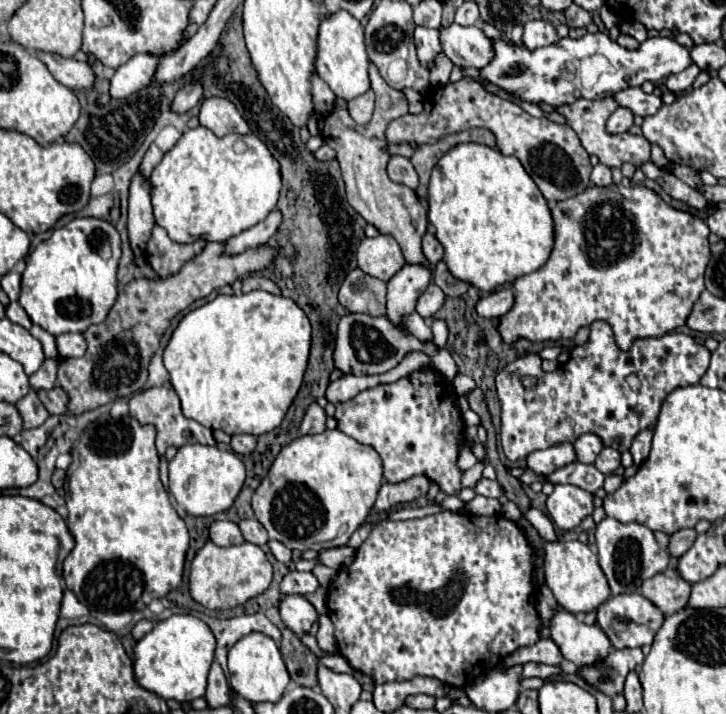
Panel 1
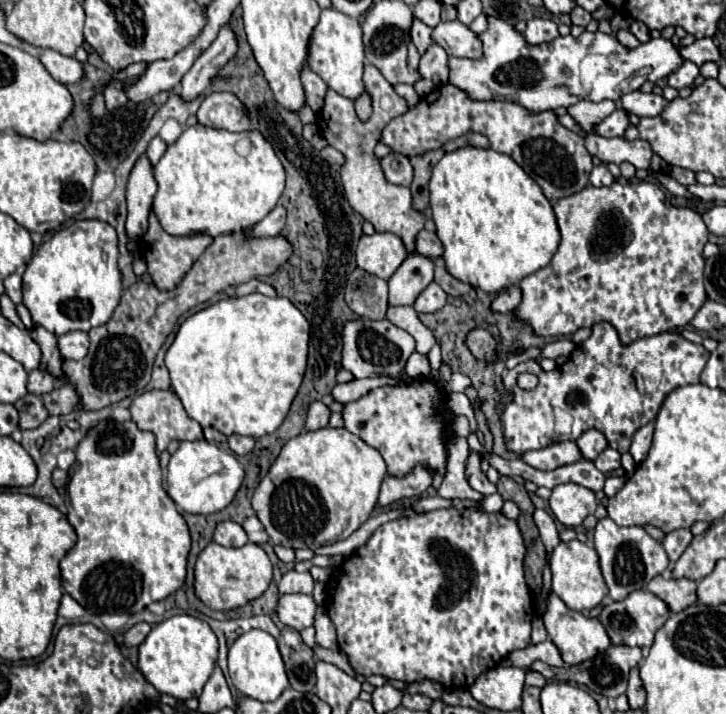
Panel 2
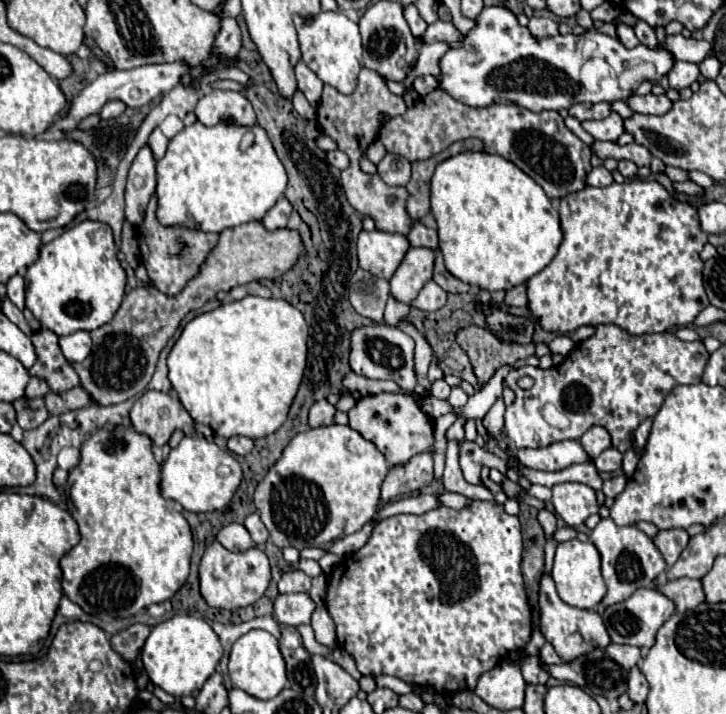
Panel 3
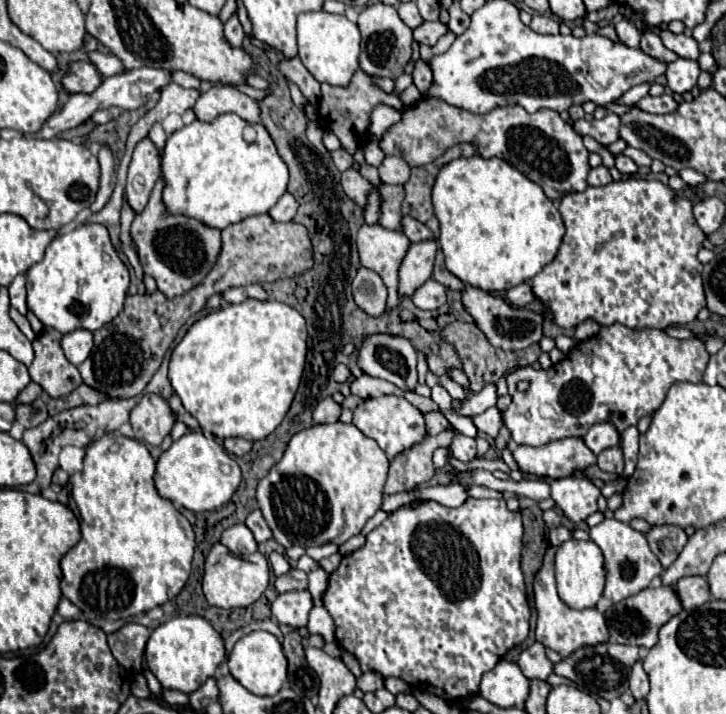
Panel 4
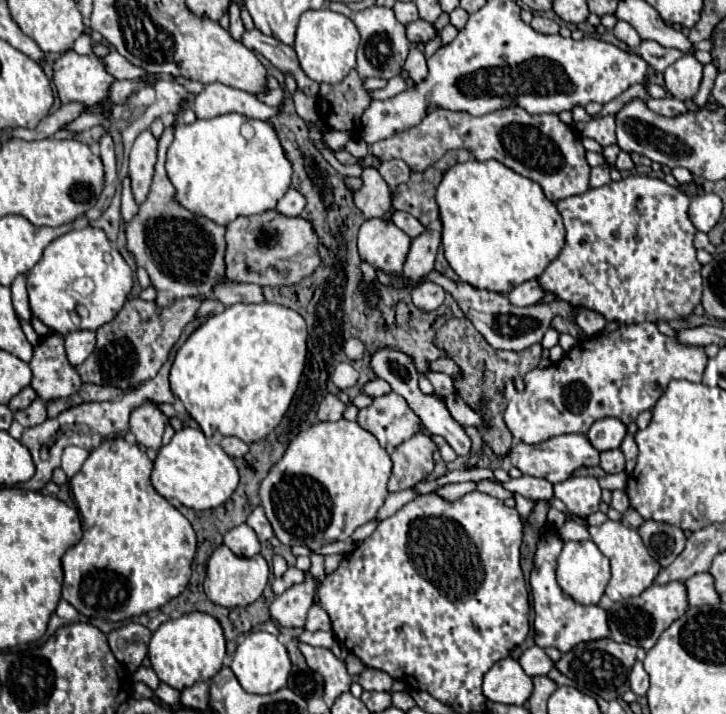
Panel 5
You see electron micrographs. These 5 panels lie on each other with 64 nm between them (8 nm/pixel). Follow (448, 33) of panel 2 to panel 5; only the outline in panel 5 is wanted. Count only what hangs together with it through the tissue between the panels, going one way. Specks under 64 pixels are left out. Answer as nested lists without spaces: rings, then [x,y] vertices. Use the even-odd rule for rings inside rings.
[[[416,20],[412,24],[406,26],[406,32],[408,32],[408,40],[414,42],[414,44],[420,44],[420,42],[430,42],[438,36],[438,30],[432,22],[426,22],[426,20]]]

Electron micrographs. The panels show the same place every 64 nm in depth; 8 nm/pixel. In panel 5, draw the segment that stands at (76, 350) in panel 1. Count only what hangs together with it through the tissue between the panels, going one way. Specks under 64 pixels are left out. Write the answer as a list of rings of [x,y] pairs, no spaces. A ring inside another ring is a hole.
[[[76,330],[64,336],[64,348],[66,356],[72,366],[82,364],[96,346],[96,334],[92,330]]]

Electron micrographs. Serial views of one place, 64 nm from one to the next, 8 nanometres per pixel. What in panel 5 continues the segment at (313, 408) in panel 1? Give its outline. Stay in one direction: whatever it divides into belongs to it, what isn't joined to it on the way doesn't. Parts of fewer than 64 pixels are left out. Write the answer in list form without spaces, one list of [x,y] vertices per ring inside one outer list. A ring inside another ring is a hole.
[[[328,394],[324,400],[322,400],[322,404],[320,404],[320,408],[318,408],[318,420],[326,420],[326,422],[336,422],[336,420],[340,420],[342,418],[342,412],[344,412],[344,404],[334,396],[334,394]]]

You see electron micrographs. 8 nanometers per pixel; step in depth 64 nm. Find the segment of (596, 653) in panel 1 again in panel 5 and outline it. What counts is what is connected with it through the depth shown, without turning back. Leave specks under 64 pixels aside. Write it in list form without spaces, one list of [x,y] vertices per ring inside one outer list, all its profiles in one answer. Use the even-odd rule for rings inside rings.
[[[544,528],[544,534],[538,542],[536,550],[536,560],[534,560],[534,570],[530,576],[530,586],[532,586],[532,598],[534,598],[534,630],[536,630],[536,644],[540,648],[556,648],[562,654],[570,652],[574,646],[580,642],[592,642],[592,640],[602,640],[608,636],[608,620],[606,612],[600,606],[580,606],[572,598],[564,596],[560,586],[556,584],[556,558],[562,550],[562,540],[556,536],[554,530]]]

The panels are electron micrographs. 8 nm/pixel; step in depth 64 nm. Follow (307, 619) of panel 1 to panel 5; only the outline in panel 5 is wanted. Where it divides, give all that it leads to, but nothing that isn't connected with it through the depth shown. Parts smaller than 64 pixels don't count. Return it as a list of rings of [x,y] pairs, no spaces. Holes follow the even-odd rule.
[[[306,576],[304,584],[288,588],[270,604],[272,620],[284,628],[304,628],[306,614],[314,604],[314,582]]]

